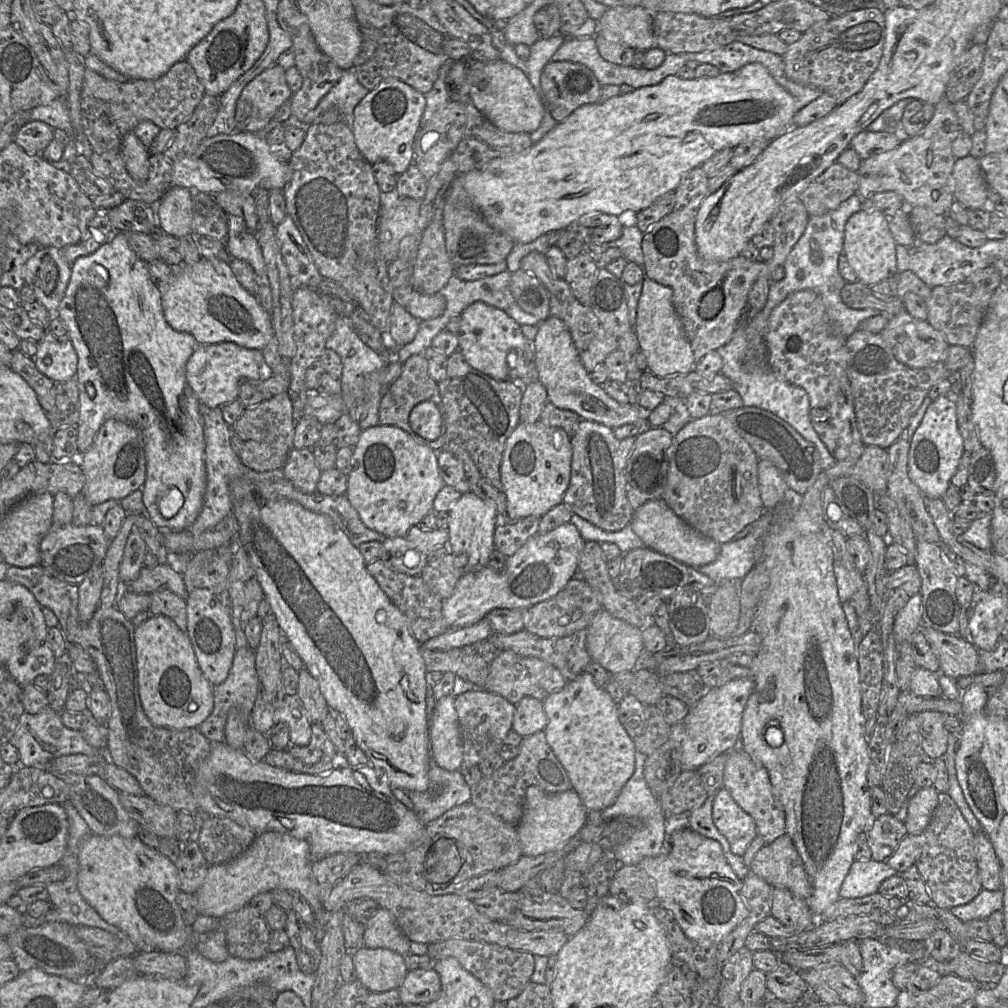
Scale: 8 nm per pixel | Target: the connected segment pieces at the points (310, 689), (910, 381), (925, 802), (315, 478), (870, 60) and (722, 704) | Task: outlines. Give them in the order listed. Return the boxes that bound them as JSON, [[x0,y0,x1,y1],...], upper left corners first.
[[296,668,330,724],[846,329,951,448],[905,786,939,835],[282,448,322,494],[782,8,885,105],[681,678,754,771]]

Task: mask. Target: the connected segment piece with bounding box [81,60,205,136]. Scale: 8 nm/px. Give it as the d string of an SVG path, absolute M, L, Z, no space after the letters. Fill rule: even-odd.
M186 60L176 62L164 75L155 80L129 79L117 82L86 69L81 92L81 97L92 96L107 105L122 136L146 120L160 129L175 130L190 117L204 95L203 85Z

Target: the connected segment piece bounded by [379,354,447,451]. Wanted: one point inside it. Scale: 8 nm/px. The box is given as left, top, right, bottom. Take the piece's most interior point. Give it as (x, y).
(414, 385)

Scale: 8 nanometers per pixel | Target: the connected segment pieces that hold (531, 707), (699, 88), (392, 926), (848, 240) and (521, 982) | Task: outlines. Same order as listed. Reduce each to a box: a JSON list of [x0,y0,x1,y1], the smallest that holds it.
[[512,696,548,737],[461,63,796,244],[364,907,411,957],[843,209,899,287],[427,938,534,1002]]

